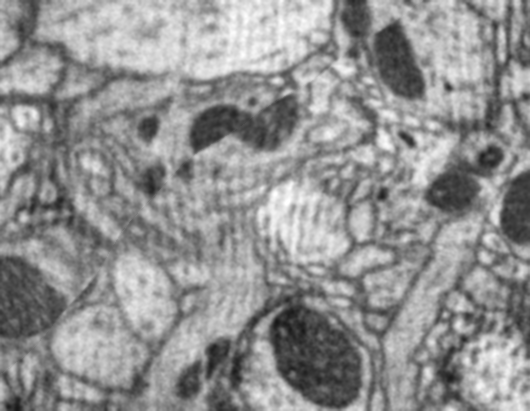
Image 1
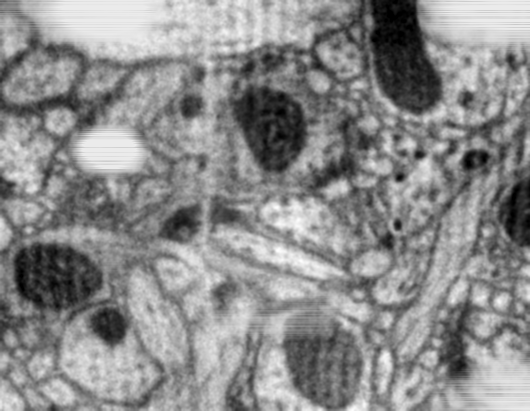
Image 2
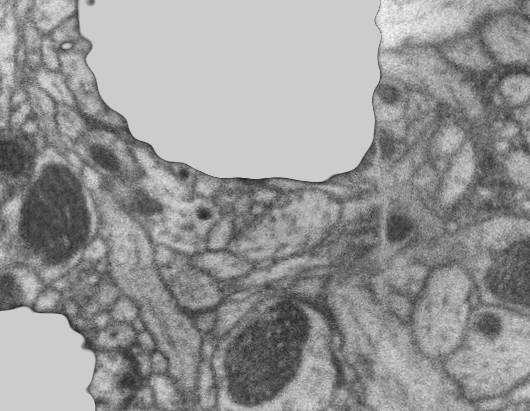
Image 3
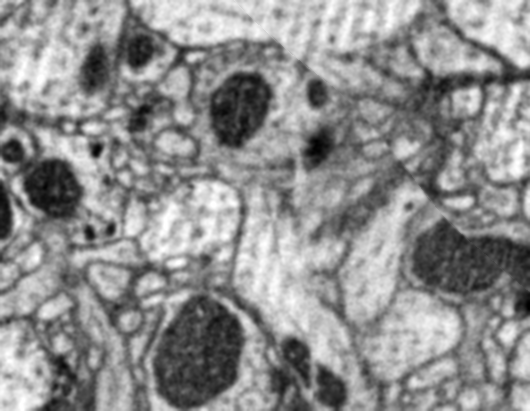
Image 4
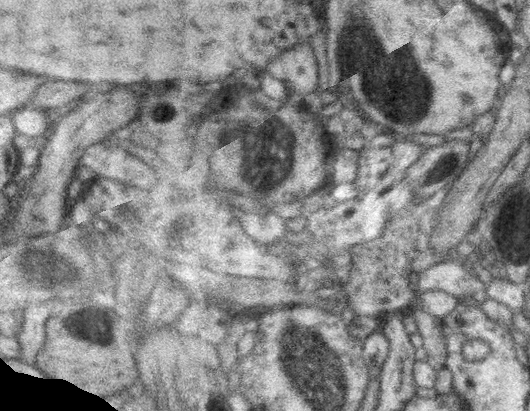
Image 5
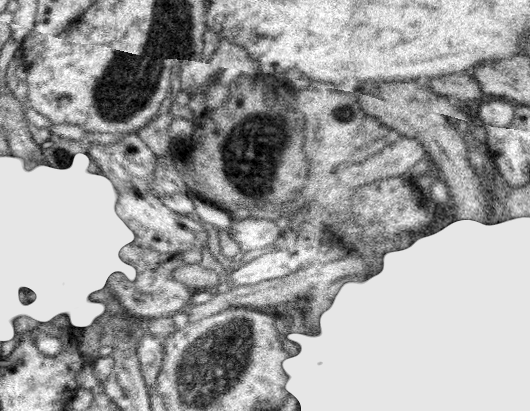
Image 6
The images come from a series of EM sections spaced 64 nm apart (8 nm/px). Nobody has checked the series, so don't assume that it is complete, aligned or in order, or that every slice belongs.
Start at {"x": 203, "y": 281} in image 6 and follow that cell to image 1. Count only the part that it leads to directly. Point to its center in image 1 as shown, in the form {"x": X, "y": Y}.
{"x": 363, "y": 260}

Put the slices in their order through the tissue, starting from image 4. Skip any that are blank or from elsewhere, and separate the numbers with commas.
4, 1, 3, 2, 6, 5

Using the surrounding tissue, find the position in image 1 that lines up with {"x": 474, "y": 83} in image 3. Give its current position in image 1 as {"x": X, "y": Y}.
{"x": 66, "y": 111}

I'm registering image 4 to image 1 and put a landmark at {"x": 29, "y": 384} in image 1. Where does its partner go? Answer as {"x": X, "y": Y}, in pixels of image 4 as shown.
{"x": 492, "y": 360}

